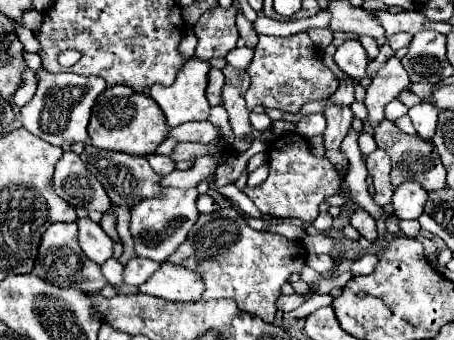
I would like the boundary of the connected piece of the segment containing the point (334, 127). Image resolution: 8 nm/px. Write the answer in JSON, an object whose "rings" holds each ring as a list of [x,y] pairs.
{"rings":[[[327,104],[323,110],[323,116],[327,120],[327,128],[323,132],[325,148],[327,148],[327,158],[335,166],[347,166],[347,160],[343,154],[339,154],[339,144],[347,136],[351,122],[353,122],[353,112],[349,106],[339,106],[339,104]]]}

